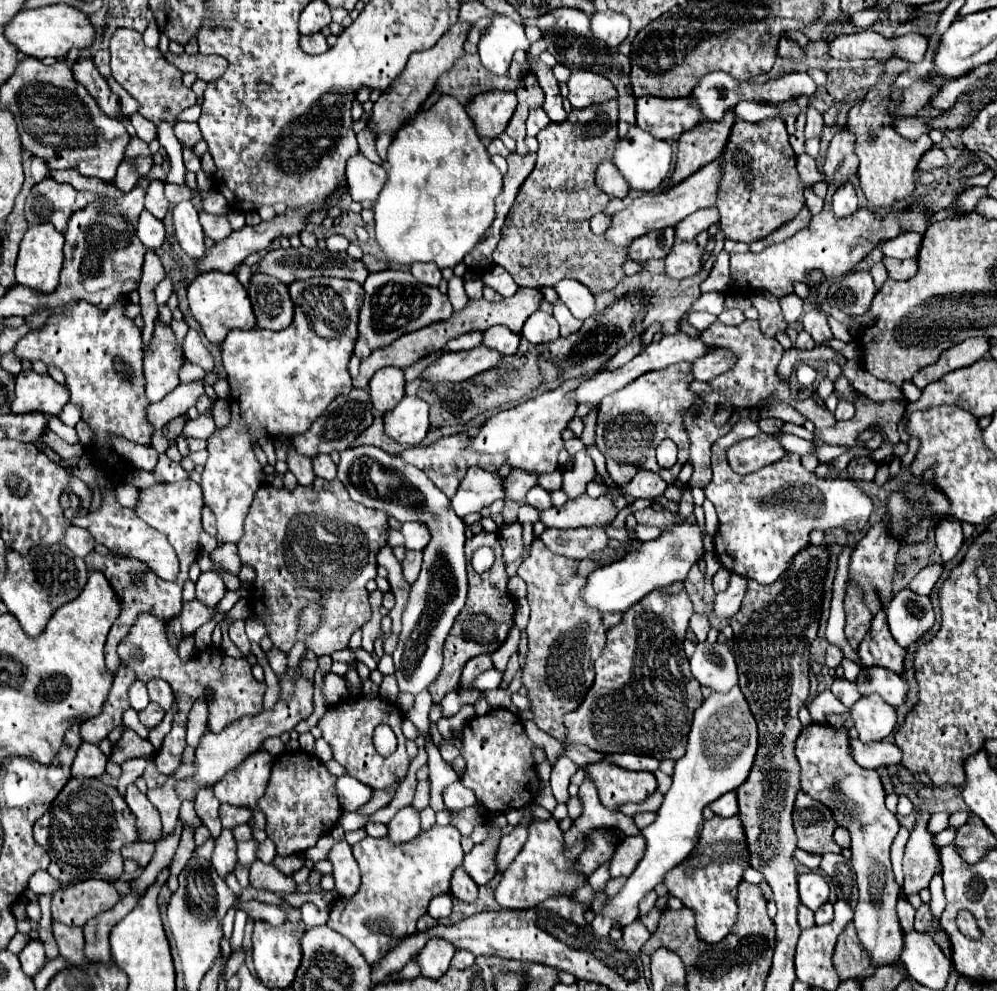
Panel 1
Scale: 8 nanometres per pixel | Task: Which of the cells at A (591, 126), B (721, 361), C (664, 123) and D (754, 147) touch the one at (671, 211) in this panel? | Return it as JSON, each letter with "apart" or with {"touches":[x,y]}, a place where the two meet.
{"A":{"touches":[613,244]},"B":"apart","C":"apart","D":{"touches":[720,180]}}

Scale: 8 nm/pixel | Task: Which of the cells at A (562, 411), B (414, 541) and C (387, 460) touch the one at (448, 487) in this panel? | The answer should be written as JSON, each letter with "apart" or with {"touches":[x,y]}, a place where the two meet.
{"A":{"touches":[483,452]},"B":"apart","C":{"touches":[425,474]}}

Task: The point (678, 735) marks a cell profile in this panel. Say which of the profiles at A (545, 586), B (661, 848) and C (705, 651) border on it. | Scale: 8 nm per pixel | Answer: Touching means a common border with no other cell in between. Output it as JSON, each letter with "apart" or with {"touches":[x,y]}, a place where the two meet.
{"A":{"touches":[587,691]},"B":{"touches":[689,731]},"C":{"touches":[692,674]}}

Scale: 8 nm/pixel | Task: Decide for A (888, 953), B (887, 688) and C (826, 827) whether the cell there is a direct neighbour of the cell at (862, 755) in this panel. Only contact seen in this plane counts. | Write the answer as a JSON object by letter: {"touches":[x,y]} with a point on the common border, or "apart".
{"A":{"touches":[856,760]},"B":"apart","C":"apart"}

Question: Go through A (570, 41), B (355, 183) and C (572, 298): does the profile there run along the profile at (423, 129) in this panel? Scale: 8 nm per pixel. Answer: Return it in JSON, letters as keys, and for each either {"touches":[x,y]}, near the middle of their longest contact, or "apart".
{"A":"apart","B":{"touches":[384,184]},"C":"apart"}

